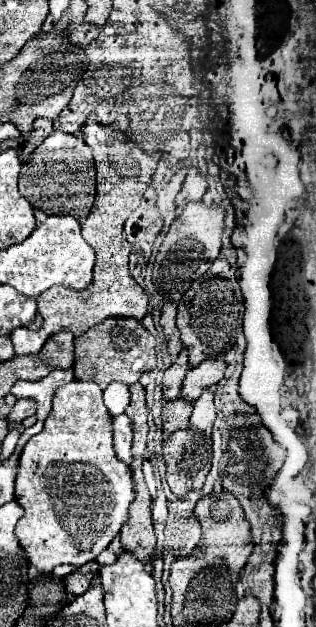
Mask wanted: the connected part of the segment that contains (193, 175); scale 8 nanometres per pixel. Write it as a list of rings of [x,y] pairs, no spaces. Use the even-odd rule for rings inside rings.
[[[191,168],[189,174],[185,176],[185,182],[183,182],[181,192],[179,192],[177,198],[175,198],[175,206],[177,206],[177,210],[181,212],[189,202],[199,202],[199,200],[203,198],[205,190],[207,190],[207,182],[205,182],[205,178],[199,174],[197,168]]]

